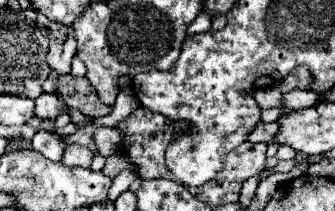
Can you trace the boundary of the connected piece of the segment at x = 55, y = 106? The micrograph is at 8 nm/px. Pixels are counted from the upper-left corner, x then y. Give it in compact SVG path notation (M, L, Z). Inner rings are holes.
M42 94L36 100L36 108L34 108L34 116L44 120L44 118L56 118L62 110L62 100L56 94Z

